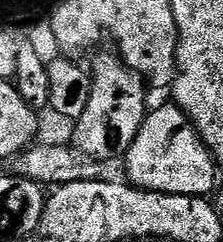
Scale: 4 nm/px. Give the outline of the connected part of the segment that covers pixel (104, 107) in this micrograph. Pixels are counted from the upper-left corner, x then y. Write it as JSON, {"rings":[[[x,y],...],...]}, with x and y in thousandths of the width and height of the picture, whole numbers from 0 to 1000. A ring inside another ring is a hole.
{"rings":[[[493,223],[462,227],[408,273],[408,413],[390,413],[372,479],[336,496],[332,521],[345,525],[327,537],[327,587],[318,583],[323,616],[368,653],[457,678],[484,678],[502,653],[538,657],[578,624],[659,467],[655,343],[556,256]]]}

